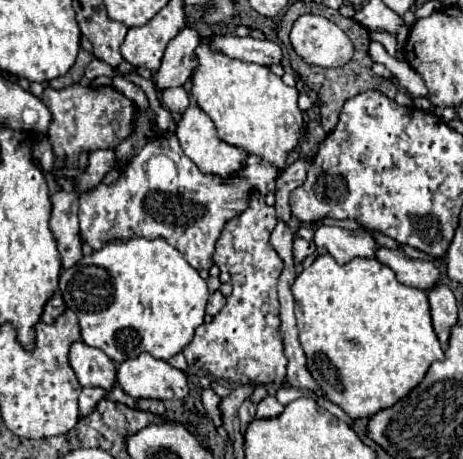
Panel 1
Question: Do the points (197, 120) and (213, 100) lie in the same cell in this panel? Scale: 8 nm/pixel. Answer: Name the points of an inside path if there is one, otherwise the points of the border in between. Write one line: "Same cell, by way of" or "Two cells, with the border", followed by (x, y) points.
Two cells, with the border (194, 103), (199, 105), (199, 108), (213, 120), (213, 124), (215, 124), (217, 129), (217, 136), (225, 144), (241, 148), (248, 155)

